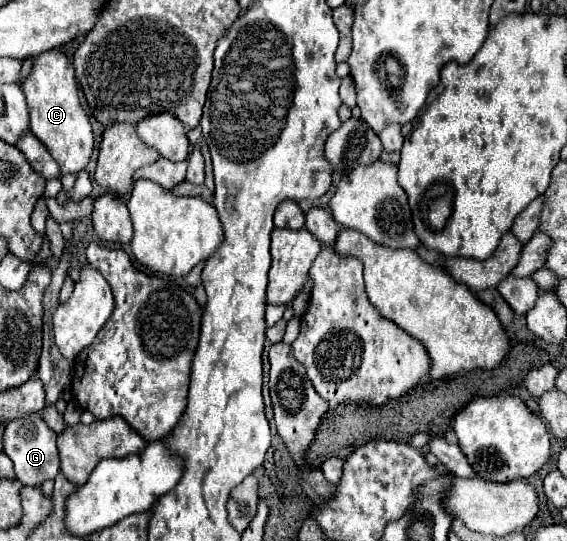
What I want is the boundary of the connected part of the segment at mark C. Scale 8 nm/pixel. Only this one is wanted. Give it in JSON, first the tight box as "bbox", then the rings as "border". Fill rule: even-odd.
{"bbox":[22,50,94,178],"border":[[[58,50],[42,52],[34,58],[34,68],[30,76],[22,82],[22,92],[26,96],[30,112],[30,132],[46,146],[50,156],[58,162],[60,178],[84,170],[94,150],[94,138],[88,114],[84,112],[78,98],[74,66],[70,64],[70,60]]]}

